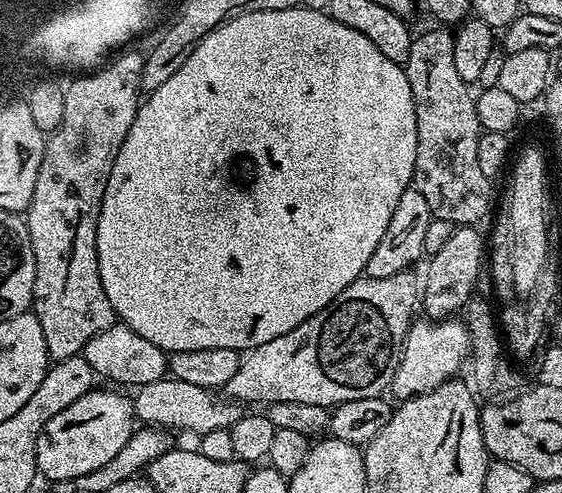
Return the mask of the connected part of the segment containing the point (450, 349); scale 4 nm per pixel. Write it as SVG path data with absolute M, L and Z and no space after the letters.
M426 318L415 319L406 335L406 345L402 347L402 357L389 391L395 392L399 401L430 392L444 381L455 379L461 373L458 372L461 368L463 371L469 355L470 329L461 319L438 318L433 322Z

